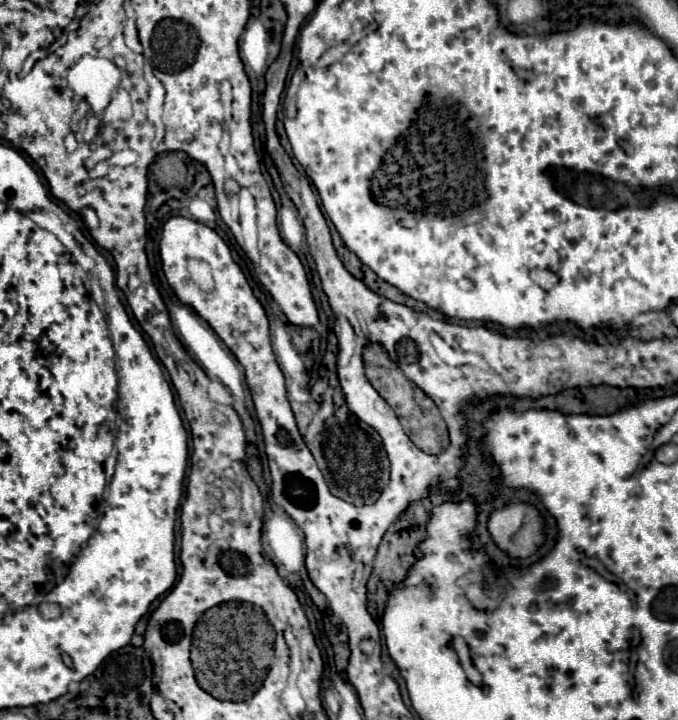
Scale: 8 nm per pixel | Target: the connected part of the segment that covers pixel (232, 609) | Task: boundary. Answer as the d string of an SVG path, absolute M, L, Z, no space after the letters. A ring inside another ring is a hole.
M232 601L208 609L194 627L192 665L198 685L220 701L246 701L264 683L274 661L276 631L262 609Z

